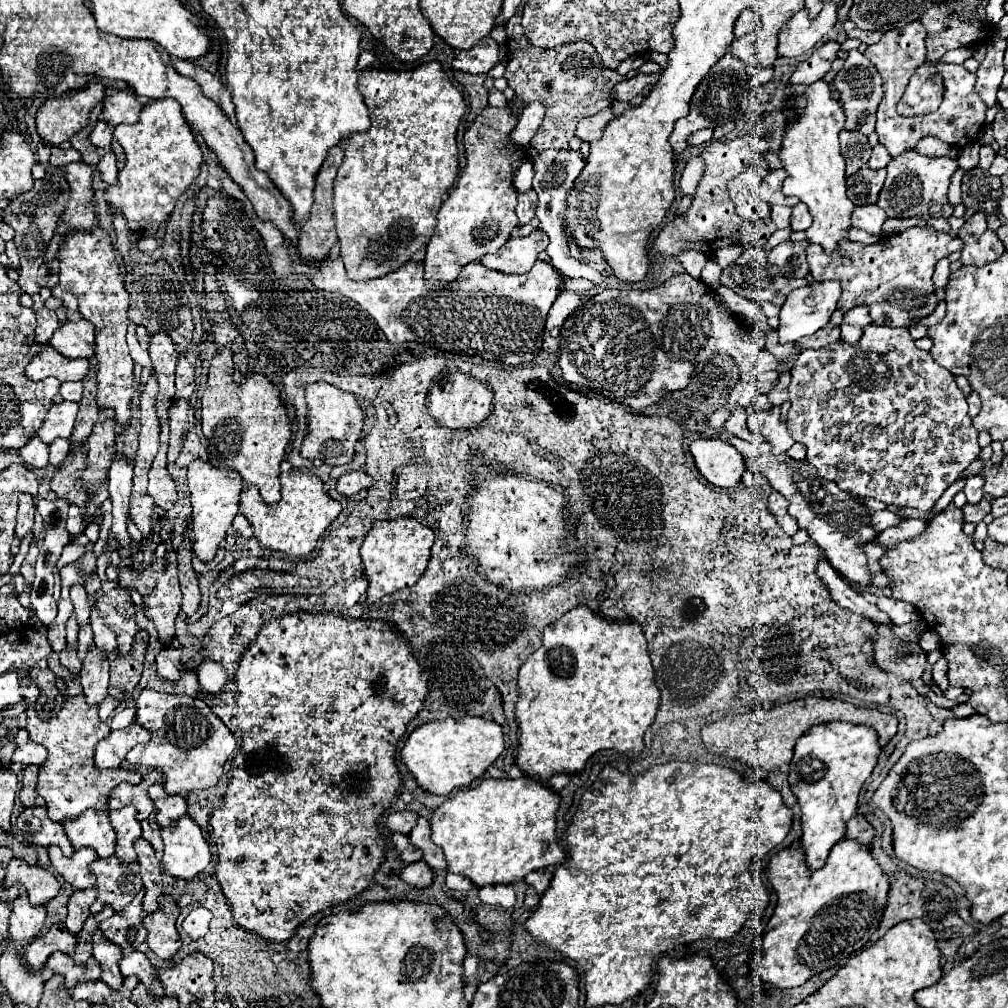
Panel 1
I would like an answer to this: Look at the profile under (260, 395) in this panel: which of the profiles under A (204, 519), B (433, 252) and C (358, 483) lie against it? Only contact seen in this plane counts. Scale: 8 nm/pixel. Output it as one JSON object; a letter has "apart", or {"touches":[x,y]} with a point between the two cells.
{"A":{"touches":[226,468]},"B":"apart","C":"apart"}

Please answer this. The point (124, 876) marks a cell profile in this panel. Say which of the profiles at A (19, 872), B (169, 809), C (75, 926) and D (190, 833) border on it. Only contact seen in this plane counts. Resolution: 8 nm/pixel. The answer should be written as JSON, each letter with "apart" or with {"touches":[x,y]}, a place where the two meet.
{"A":"apart","B":"apart","C":{"touches":[93,902]},"D":"apart"}

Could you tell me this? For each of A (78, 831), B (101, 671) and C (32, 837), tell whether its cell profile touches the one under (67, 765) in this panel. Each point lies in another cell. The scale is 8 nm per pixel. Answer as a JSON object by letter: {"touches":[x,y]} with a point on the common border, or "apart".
{"A":{"touches":[85,810]},"B":{"touches":[88,702]},"C":{"touches":[52,818]}}

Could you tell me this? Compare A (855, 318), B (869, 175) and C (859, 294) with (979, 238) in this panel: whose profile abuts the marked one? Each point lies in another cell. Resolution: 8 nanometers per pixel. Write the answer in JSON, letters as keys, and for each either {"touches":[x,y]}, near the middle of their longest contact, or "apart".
{"A":"apart","B":"apart","C":{"touches":[961,239]}}

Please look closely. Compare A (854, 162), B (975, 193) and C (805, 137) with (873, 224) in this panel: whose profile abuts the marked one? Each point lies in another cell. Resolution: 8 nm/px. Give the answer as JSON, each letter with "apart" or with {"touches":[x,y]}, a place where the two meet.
{"A":"apart","B":"apart","C":{"touches":[850,217]}}

